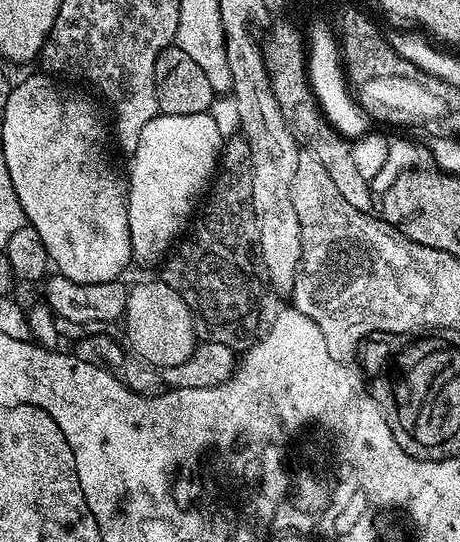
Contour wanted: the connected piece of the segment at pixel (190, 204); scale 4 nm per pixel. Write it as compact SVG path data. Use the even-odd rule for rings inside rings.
M209 112L195 116L158 113L151 124L143 128L139 144L131 151L133 167L127 173L127 224L131 232L134 263L160 263L182 237L185 221L194 217L198 209L197 197L206 193L221 156L221 126L213 116Z

